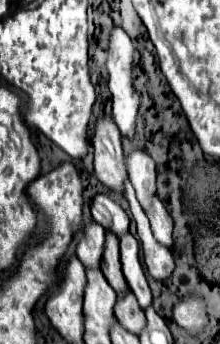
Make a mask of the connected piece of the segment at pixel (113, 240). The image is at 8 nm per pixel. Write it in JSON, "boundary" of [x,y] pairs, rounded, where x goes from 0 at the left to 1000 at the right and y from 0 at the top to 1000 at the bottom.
{"boundary":[[[477,674],[477,733],[459,750],[459,785],[486,808],[486,820],[523,837],[532,855],[568,849],[577,820],[559,808],[550,791],[550,762],[541,762],[541,692],[532,686],[495,686],[495,674]]]}

